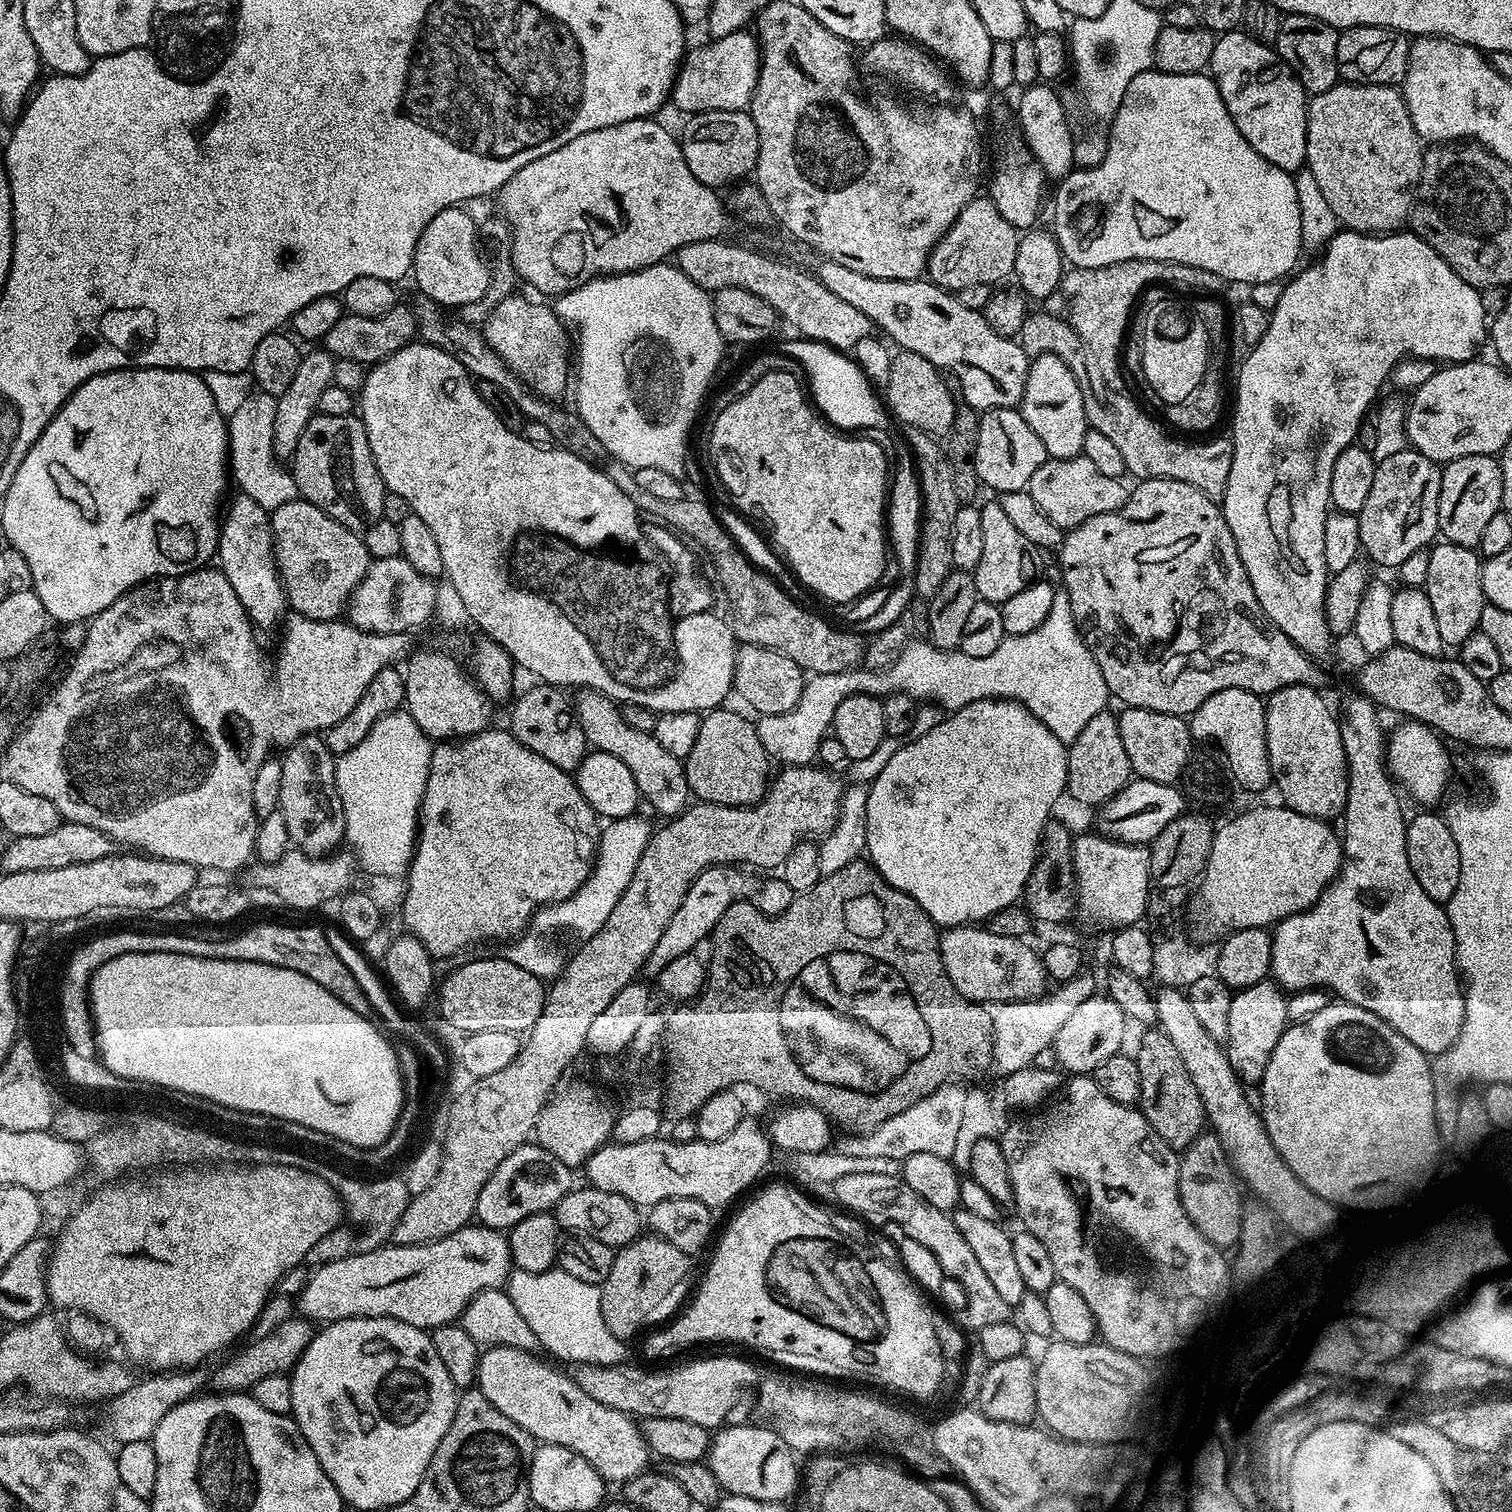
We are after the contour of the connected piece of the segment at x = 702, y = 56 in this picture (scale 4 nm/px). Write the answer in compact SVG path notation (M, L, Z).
M741 30L734 34L717 36L685 51L676 80L672 83L670 104L683 114L747 109L760 73L760 42L751 31Z

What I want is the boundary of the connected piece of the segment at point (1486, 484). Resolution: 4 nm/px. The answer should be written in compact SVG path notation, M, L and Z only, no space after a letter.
M1470 454L1457 460L1449 460L1443 465L1440 474L1439 535L1449 544L1476 548L1490 518L1502 511L1503 503L1502 470L1496 456Z

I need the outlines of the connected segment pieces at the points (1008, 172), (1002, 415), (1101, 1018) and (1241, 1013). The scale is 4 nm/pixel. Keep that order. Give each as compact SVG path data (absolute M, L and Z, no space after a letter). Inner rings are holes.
M996 104L992 108L992 132L996 135L996 157L990 160L992 185L987 195L998 206L998 212L1017 230L1028 230L1037 223L1036 215L1040 212L1040 191L1046 185L1044 171L1032 158L1028 143L1020 132L1020 126L1011 107Z
M990 408L981 415L974 466L985 489L993 488L996 494L1025 491L1030 478L1034 478L1034 470L1047 459L1049 454L1042 446L1042 438L1026 426L1026 418L1016 408Z
M1097 994L1086 998L1082 1006L1077 1006L1062 1030L1058 1030L1054 1053L1056 1060L1068 1074L1090 1074L1101 1062L1106 1062L1114 1053L1121 1051L1124 1040L1126 1017L1117 1000L1111 1000L1107 994Z
M1269 978L1254 982L1252 986L1241 988L1233 995L1226 1051L1230 1066L1241 1082L1248 1086L1259 1085L1260 1079L1266 1074L1270 1054L1274 1054L1274 1046L1278 1046L1278 1038L1282 1038L1289 1023L1288 996L1275 980Z

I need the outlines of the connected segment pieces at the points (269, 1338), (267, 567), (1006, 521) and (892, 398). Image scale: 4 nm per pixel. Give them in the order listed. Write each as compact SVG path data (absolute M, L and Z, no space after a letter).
M293 1318L282 1322L282 1326L278 1326L276 1330L265 1336L256 1336L253 1344L236 1353L230 1360L224 1361L216 1370L214 1368L209 1375L207 1387L216 1394L247 1393L254 1382L268 1378L270 1374L291 1373L313 1335L313 1321L307 1318Z
M243 494L230 500L222 512L218 567L226 574L230 586L234 586L234 594L238 594L238 602L242 602L253 629L272 628L276 623L277 627L286 616L286 597L272 549L270 512Z
M981 503L979 509L982 514L983 549L982 559L974 573L976 595L981 600L989 600L991 604L1002 605L1006 598L1014 598L1014 594L1028 587L1028 571L1032 568L1034 552L1027 538L1014 527L1011 518L1002 510L1000 503Z
M897 351L890 362L890 382L886 385L886 407L893 417L908 424L909 429L917 428L943 437L952 428L956 413L957 397L946 386L941 369L934 367L922 354Z

